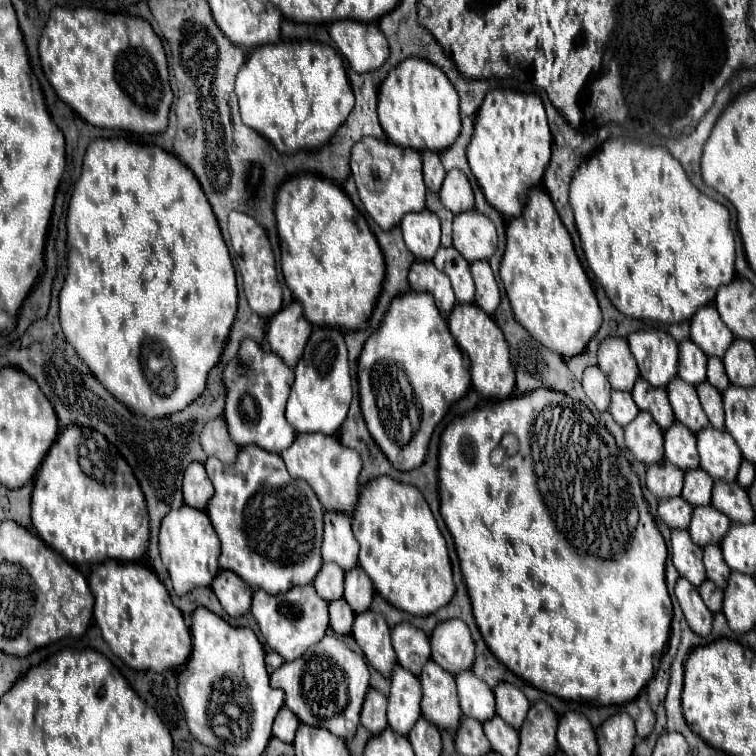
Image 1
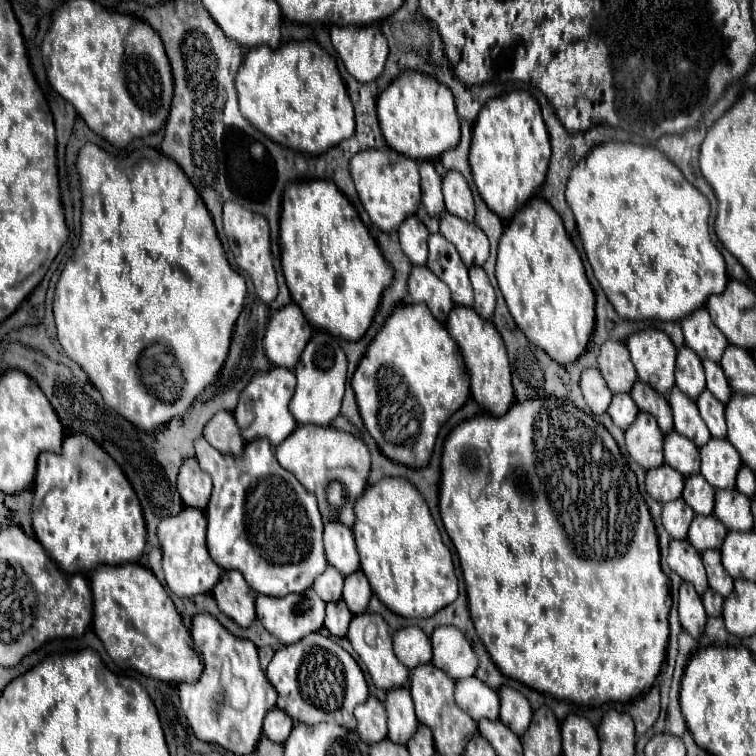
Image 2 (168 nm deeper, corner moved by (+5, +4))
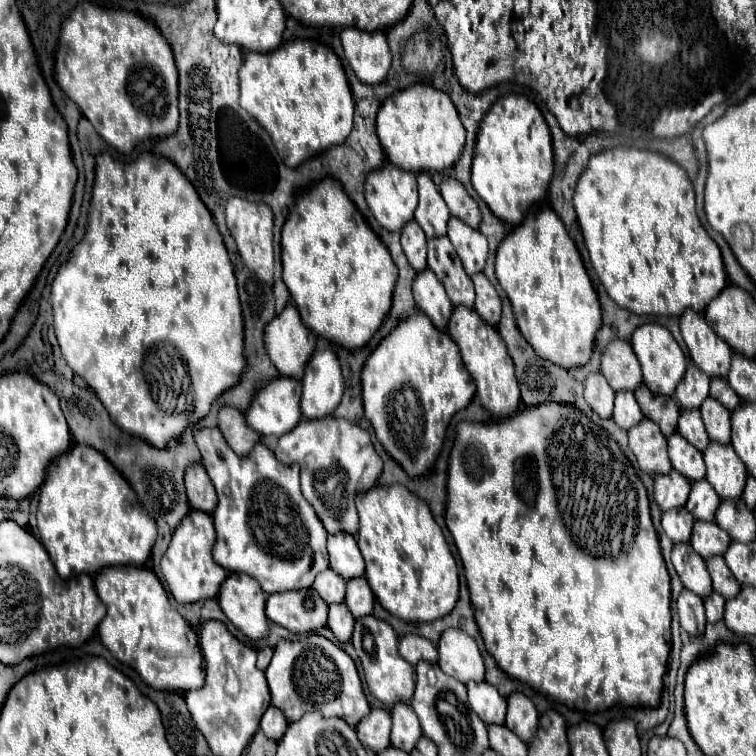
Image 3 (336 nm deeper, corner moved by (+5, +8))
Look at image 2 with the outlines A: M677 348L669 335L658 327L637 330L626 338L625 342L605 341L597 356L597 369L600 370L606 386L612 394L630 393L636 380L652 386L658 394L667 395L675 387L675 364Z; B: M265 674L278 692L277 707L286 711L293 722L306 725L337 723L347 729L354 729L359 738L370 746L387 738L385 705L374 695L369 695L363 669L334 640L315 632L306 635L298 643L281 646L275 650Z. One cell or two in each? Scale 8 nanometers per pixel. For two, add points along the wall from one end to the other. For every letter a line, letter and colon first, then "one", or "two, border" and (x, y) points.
A: two, border (625, 341), (625, 347), (629, 353), (637, 379)
B: two, border (369, 695), (354, 708), (353, 714), (356, 720), (354, 728)

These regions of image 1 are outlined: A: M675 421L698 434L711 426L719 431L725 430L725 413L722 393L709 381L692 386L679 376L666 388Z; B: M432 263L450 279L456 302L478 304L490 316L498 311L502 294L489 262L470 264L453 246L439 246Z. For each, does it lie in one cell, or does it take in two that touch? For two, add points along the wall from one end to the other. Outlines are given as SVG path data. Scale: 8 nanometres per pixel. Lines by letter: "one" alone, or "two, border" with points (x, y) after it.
A: two, border (696, 386), (695, 389), (700, 405), (710, 425)
B: two, border (470, 264), (469, 272), (475, 289), (474, 303)

